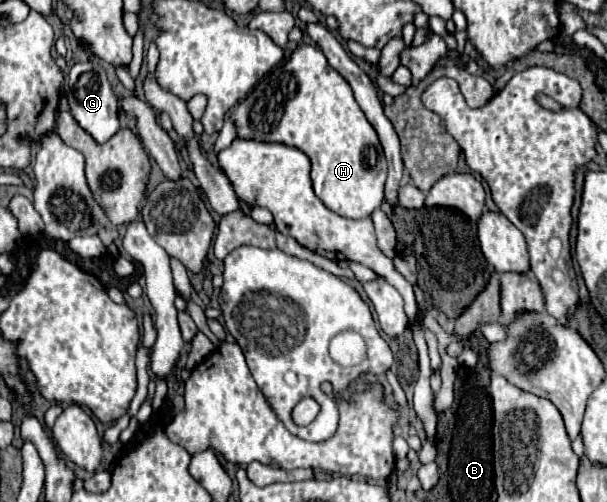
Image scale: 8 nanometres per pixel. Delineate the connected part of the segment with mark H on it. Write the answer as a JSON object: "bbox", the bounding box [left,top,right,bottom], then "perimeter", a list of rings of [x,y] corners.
{"bbox":[231,46,387,220],"perimeter":[[[299,46],[285,64],[273,68],[257,84],[257,88],[253,88],[253,92],[241,104],[235,106],[235,110],[231,112],[231,120],[237,128],[237,138],[241,140],[279,142],[305,152],[311,160],[310,177],[315,196],[339,216],[359,220],[371,216],[371,212],[381,206],[387,178],[387,162],[377,132],[363,116],[347,80],[335,68],[329,66],[325,54],[319,48]]]}

